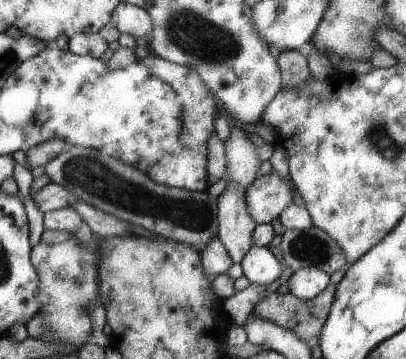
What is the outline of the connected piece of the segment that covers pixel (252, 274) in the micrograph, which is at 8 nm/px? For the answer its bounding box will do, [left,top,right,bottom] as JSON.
[241,245,284,286]

